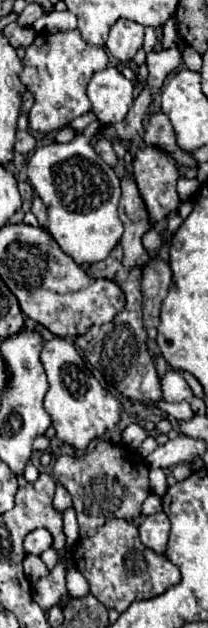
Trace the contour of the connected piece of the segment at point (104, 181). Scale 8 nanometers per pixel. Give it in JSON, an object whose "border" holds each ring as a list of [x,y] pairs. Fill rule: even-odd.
{"border":[[[94,120],[72,142],[40,146],[28,160],[28,180],[48,208],[48,232],[78,266],[104,260],[118,244],[124,230],[118,218],[120,178],[100,160],[90,144],[90,136],[94,136],[98,128],[100,124]]]}

